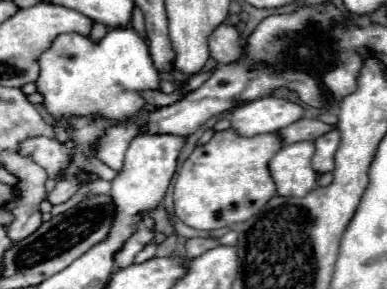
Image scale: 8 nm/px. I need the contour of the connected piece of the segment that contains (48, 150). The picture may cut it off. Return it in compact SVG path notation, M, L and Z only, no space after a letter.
M43 136L27 138L27 142L23 142L23 154L31 154L35 162L39 162L47 170L49 178L57 178L67 168L73 148L75 148L73 140L61 144L53 138Z

